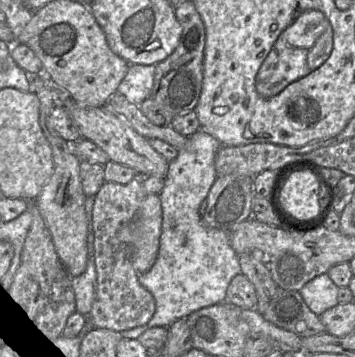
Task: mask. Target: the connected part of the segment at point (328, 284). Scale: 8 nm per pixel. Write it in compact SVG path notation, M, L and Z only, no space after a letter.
M324 273L306 283L299 292L310 310L320 316L339 303L338 289L328 273Z

